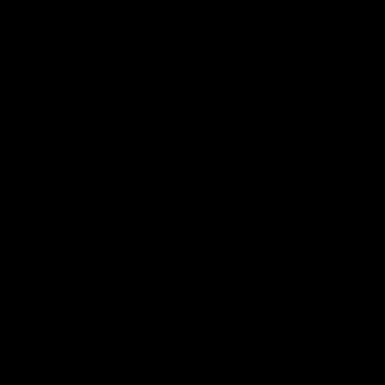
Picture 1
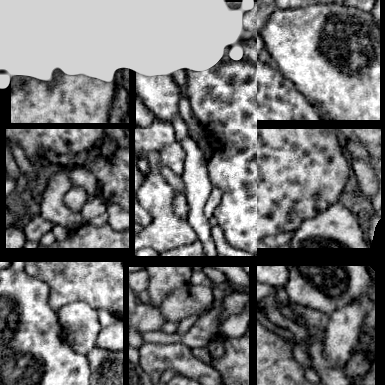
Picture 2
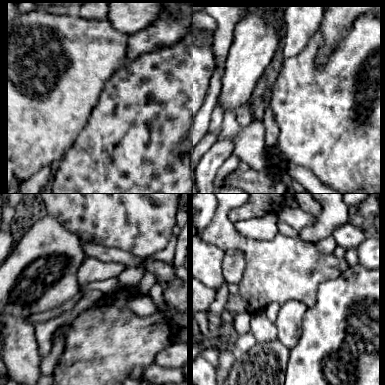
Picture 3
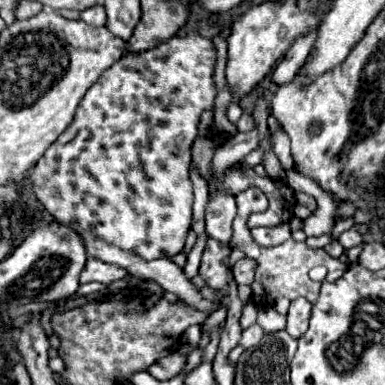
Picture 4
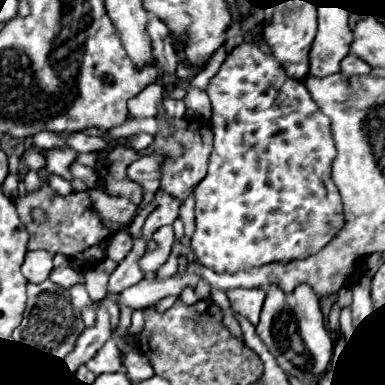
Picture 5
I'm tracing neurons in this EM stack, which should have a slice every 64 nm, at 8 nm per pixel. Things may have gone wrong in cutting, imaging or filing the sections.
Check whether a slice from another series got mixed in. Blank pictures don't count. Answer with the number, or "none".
none

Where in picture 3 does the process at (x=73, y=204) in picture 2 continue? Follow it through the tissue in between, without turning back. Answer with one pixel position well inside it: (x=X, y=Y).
(x=305, y=200)

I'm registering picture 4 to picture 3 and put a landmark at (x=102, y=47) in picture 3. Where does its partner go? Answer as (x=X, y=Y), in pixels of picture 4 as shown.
(x=97, y=51)

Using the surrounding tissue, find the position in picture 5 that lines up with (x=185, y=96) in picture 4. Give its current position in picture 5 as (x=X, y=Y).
(x=235, y=107)

